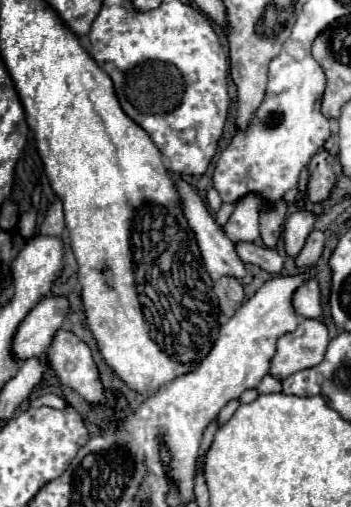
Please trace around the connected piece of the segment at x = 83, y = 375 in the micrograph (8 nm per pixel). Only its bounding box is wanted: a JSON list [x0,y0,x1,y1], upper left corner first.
[47,329,103,403]

